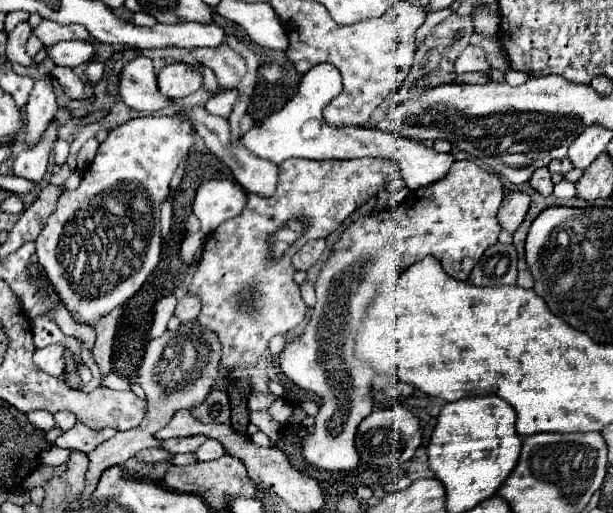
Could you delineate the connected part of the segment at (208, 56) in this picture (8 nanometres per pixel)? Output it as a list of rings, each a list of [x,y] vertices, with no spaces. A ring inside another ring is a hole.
[[[220,45],[218,49],[194,49],[192,55],[200,65],[214,71],[222,89],[234,89],[246,75],[244,59],[228,45]]]

